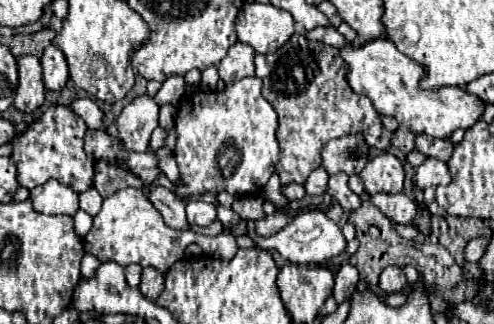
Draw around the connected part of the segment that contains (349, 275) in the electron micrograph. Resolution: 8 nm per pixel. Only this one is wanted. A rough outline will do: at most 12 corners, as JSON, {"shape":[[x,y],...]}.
{"shape":[[344,262],[336,274],[334,298],[346,302],[356,290],[358,270]]}

